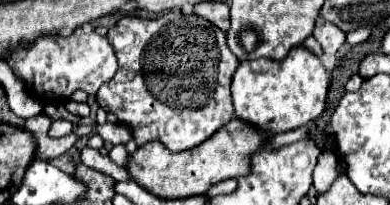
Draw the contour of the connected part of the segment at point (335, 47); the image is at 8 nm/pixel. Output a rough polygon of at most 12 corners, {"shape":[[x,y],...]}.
{"shape":[[317,19],[313,37],[325,55],[335,55],[345,43],[337,25]]}

